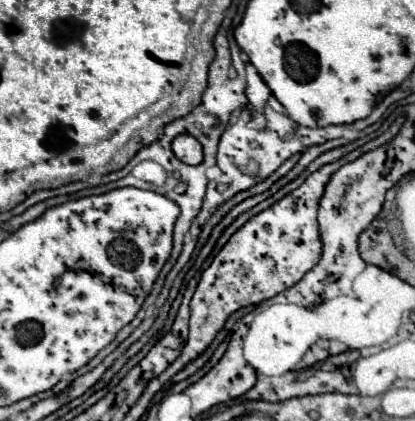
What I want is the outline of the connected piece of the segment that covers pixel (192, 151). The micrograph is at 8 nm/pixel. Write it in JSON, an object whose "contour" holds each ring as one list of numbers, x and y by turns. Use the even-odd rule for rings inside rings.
{"contour":[[186,133,178,135,172,141,172,151,186,165,202,163,202,147,200,147,200,143,192,135,186,135]]}

